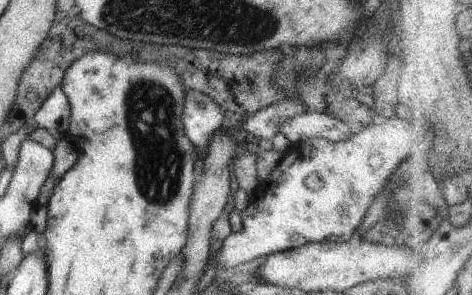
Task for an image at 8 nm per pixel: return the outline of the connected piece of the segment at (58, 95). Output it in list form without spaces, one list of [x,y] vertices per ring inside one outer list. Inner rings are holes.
[[[59,86],[55,87],[53,93],[45,99],[45,103],[42,103],[41,109],[35,113],[33,121],[47,131],[51,131],[51,135],[65,136],[69,130],[70,113],[69,98]]]

